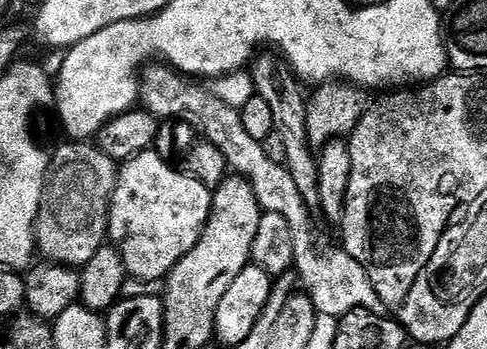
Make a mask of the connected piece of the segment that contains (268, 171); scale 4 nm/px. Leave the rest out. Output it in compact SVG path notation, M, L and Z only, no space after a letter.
M150 63L139 76L140 107L162 121L182 120L183 123L198 128L200 135L210 144L214 144L219 154L223 154L226 165L236 175L242 176L251 186L251 190L255 190L255 198L261 209L283 214L283 218L287 218L287 226L291 226L293 235L293 268L304 295L311 298L320 315L340 318L356 308L366 308L380 316L386 315L385 304L379 294L375 294L375 286L367 278L363 266L359 266L359 262L355 262L355 258L351 258L351 254L347 254L344 247L324 248L317 244L317 236L313 233L313 220L309 217L310 205L299 186L295 186L295 178L289 173L289 169L284 163L267 158L263 152L262 141L247 134L238 109L227 106L223 98L213 93L212 87L205 85L204 88L201 84L204 83L164 63Z

